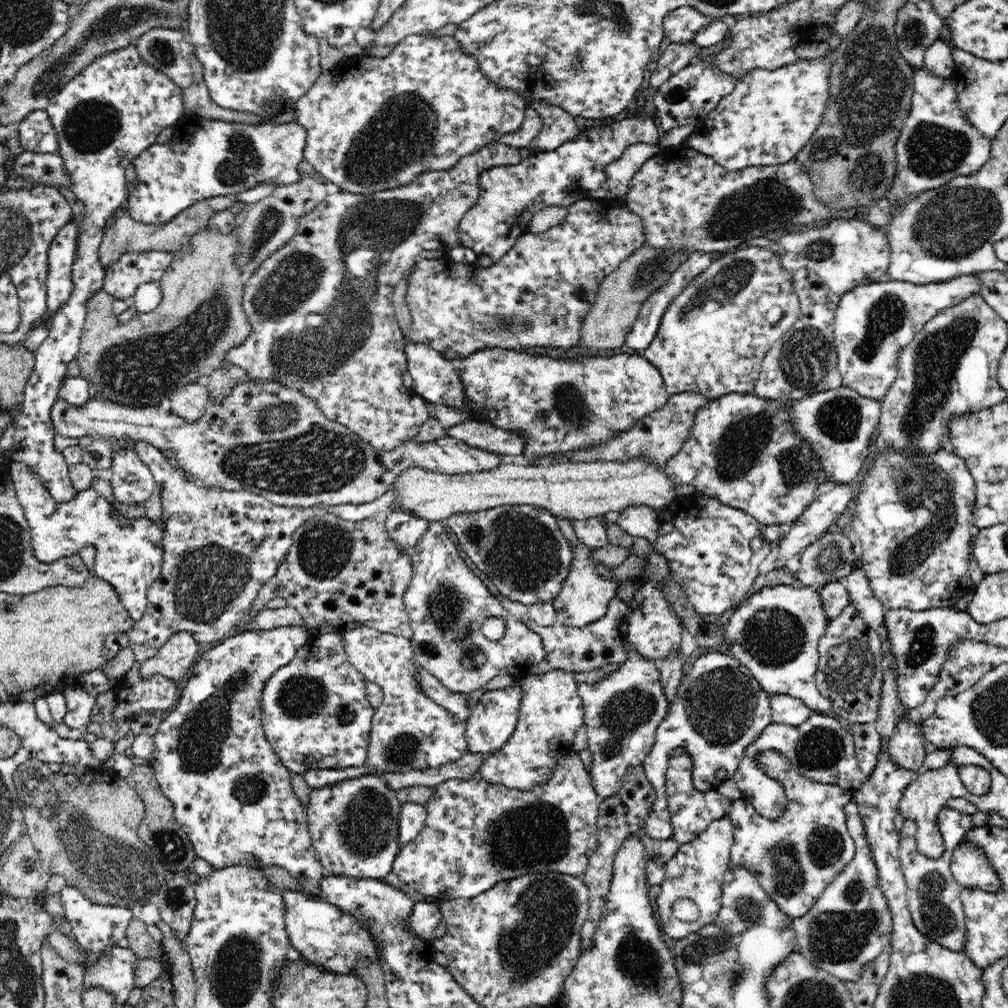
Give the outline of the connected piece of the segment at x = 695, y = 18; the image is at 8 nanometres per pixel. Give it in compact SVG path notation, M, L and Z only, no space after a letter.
M684 6L664 15L661 31L671 43L690 43L700 28L714 20L718 18L706 16L695 8Z

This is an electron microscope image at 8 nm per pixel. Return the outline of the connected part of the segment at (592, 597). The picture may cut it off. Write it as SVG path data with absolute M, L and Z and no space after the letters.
M557 517L556 524L559 525L560 531L564 532L564 536L571 540L576 556L576 560L572 562L571 572L568 572L567 580L564 580L563 588L560 588L558 596L551 601L556 609L557 623L572 628L588 627L588 624L596 623L596 620L604 618L611 601L616 599L619 583L597 574L596 564L590 556L593 550L579 542L571 527L570 519Z

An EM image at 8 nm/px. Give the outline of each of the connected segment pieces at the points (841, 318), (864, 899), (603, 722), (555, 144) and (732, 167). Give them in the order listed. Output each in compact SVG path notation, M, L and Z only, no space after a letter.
M973 273L930 284L884 279L858 286L843 295L836 308L833 325L837 367L842 375L841 386L858 392L860 396L882 400L896 380L900 352L908 347L915 334L938 312L976 294L980 296L980 282Z
M851 801L846 804L844 813L856 847L854 858L828 883L808 913L792 919L792 928L796 935L796 950L813 965L847 983L858 980L865 966L890 946L892 915L886 897L877 886L877 866L869 850L858 806Z
M628 640L624 646L627 660L607 678L593 684L577 683L583 702L587 748L593 754L589 776L600 800L618 795L629 769L642 765L655 743L656 730L669 711L670 702L660 685L659 663L640 655Z
M541 100L536 103L528 103L528 106L540 113L543 122L540 132L527 146L533 151L554 150L564 144L564 141L573 139L584 130L584 128L578 128L578 124L574 121L576 116L572 116L562 108L548 107Z
M833 51L824 59L800 60L778 70L754 68L744 79L740 79L730 94L719 100L717 106L700 122L698 129L687 138L686 146L709 156L730 172L752 166L786 164L806 146L820 126L829 99L829 72L835 56Z

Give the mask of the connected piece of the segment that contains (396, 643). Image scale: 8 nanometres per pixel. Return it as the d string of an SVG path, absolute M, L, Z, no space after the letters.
M368 627L350 629L342 635L349 663L365 676L366 681L380 685L384 691L384 700L372 716L367 752L369 766L376 768L378 773L404 774L448 765L462 758L462 752L468 752L465 721L421 692L415 680L418 665L411 639Z

